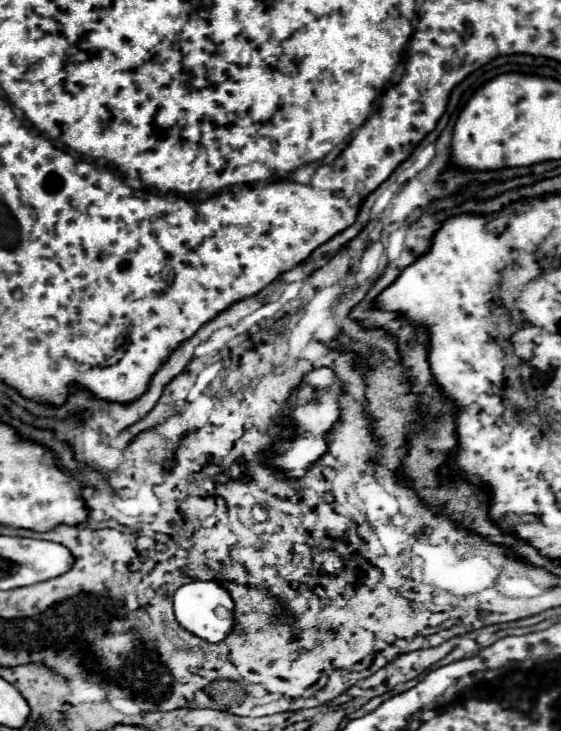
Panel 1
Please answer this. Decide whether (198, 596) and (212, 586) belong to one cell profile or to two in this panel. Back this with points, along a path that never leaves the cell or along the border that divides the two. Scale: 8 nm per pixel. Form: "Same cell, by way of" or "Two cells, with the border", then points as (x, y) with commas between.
Same cell, by way of (206, 598)

